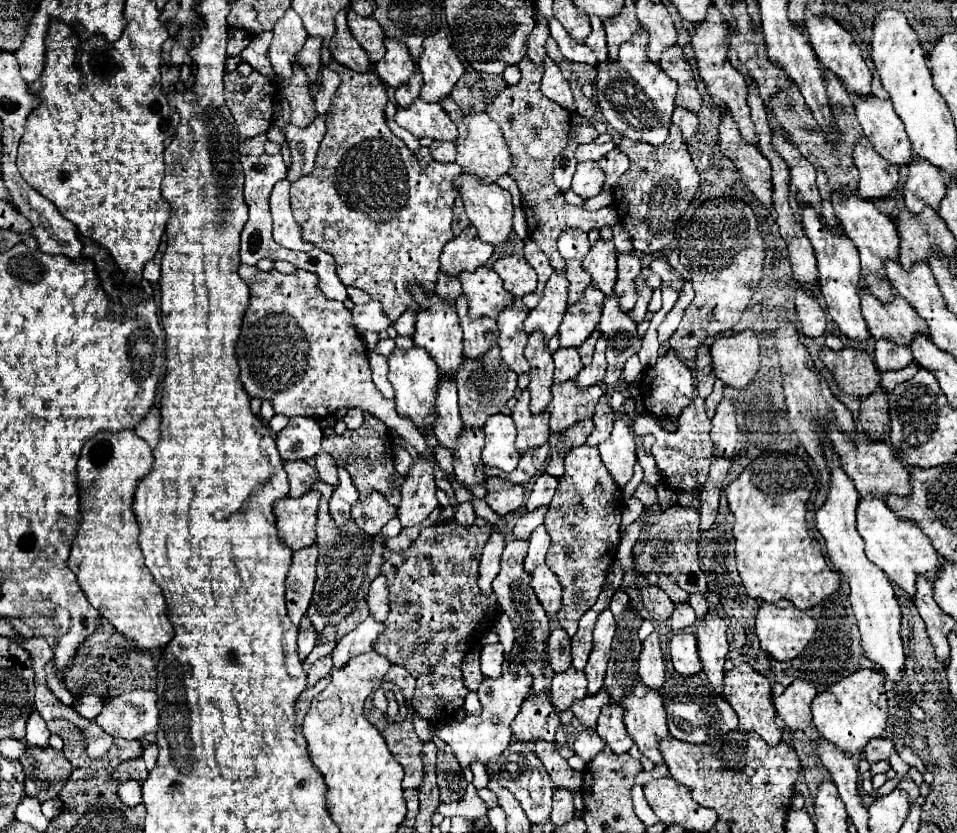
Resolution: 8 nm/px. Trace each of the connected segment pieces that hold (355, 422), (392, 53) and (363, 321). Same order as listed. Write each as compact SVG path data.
M350 408L348 414L344 416L344 424L346 424L348 430L356 430L356 428L360 428L362 420L364 420L364 412L362 412L360 408Z
M384 38L384 46L386 56L374 64L374 70L384 84L388 84L390 88L398 88L414 74L416 64L400 40Z
M370 300L364 306L354 306L352 308L352 324L354 324L358 334L364 334L364 332L382 332L392 322L384 316L382 304Z

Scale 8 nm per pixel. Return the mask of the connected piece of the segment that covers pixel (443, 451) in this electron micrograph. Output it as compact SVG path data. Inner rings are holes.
M440 448L440 452L436 452L436 462L440 466L442 472L446 472L450 478L454 478L454 468L452 468L452 452L448 448Z

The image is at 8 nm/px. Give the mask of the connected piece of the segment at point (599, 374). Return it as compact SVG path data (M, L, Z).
M604 334L600 336L598 344L596 344L596 352L594 352L594 360L590 366L584 366L576 378L576 382L580 386L592 386L592 384L600 384L604 380L606 374L606 358L604 358L604 350L606 350L606 338Z

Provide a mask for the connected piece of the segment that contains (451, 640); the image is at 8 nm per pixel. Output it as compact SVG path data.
M440 522L422 528L420 536L412 542L412 546L402 552L390 552L384 546L382 574L386 576L388 582L386 588L388 588L390 612L384 622L384 632L374 642L374 650L380 656L388 658L390 664L404 666L416 678L412 708L422 718L432 720L432 724L454 718L456 710L464 704L468 692L464 688L462 670L460 670L462 658L476 644L476 638L480 638L494 626L500 614L500 604L496 600L496 594L484 596L478 588L478 562L490 534L492 534L492 524L466 528L456 522Z

